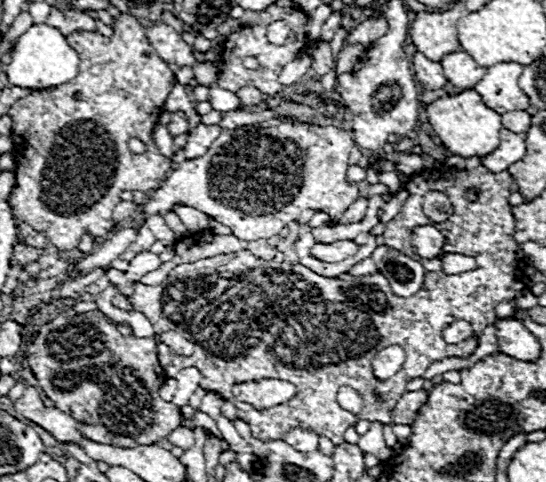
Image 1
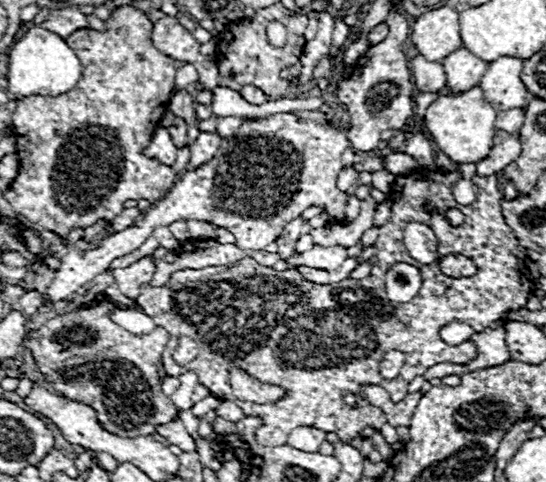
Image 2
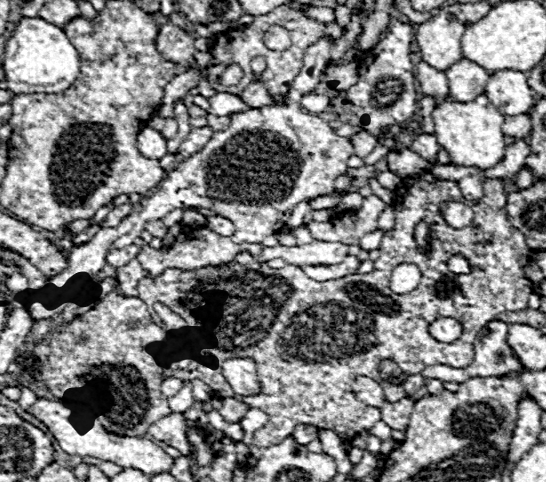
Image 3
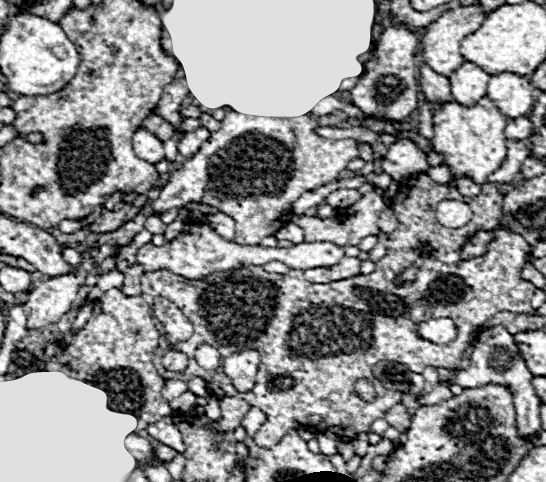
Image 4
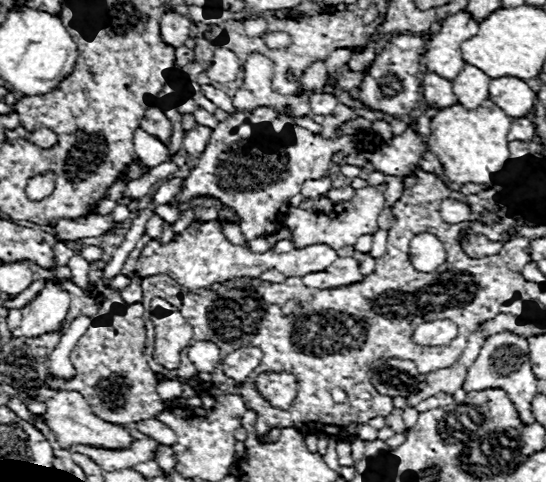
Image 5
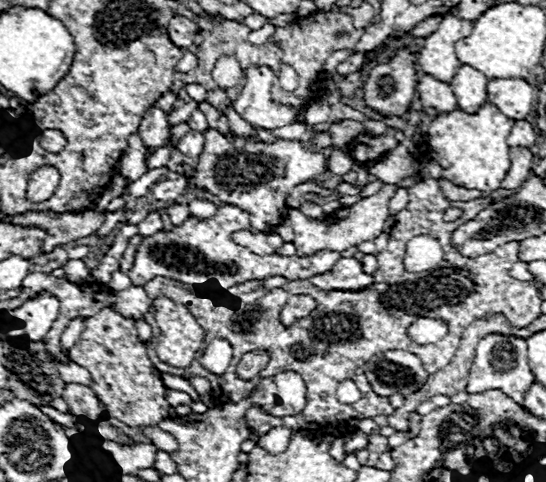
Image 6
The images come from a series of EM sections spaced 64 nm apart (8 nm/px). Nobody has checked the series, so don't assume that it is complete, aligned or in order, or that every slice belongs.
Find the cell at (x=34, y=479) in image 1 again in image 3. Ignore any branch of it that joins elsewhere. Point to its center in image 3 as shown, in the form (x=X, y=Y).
(x=54, y=475)

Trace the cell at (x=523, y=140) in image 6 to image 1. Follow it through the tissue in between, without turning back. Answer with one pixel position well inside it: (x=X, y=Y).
(x=520, y=122)

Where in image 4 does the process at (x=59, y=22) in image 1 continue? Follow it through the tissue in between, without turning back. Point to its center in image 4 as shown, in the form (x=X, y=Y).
(x=51, y=9)

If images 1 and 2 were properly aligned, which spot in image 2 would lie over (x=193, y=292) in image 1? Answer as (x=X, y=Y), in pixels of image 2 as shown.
(x=197, y=295)

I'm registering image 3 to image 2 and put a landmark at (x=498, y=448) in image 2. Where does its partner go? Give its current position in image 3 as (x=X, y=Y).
(x=501, y=452)

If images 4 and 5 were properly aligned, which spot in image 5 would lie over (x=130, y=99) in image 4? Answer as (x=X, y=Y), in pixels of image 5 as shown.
(x=130, y=94)

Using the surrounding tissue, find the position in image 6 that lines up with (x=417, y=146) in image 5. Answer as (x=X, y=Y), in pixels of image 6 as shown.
(x=418, y=151)

